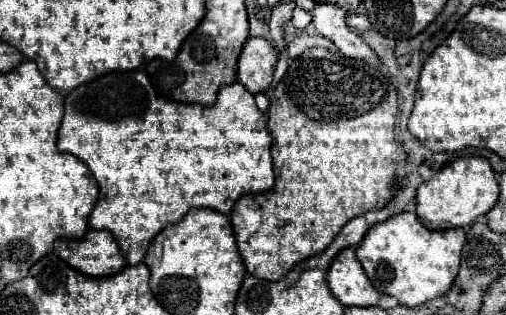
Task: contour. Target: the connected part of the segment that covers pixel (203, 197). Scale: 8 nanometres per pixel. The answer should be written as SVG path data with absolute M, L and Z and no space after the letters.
M125 71L125 73L109 73L103 75L95 81L91 81L89 85L77 87L71 93L65 93L65 117L59 129L59 141L57 147L65 153L77 155L83 163L87 163L87 167L91 169L91 173L95 175L97 183L99 183L99 201L95 205L95 209L89 215L89 227L95 229L107 229L115 235L115 239L119 241L121 251L127 257L129 265L139 265L145 257L145 251L151 243L151 239L163 231L167 225L177 223L181 217L185 217L185 213L189 209L195 207L211 207L219 213L231 213L233 205L237 199L241 199L243 195L251 195L251 193L265 193L273 187L275 183L275 175L273 175L273 159L271 159L271 145L273 145L273 137L267 129L267 121L265 115L257 109L255 105L255 97L253 93L249 93L247 89L243 89L241 83L233 83L229 87L223 87L217 95L215 105L211 107L201 107L201 105L191 105L191 103L177 103L177 101L169 101L165 97L159 97L157 91L153 89L149 77L143 71Z

